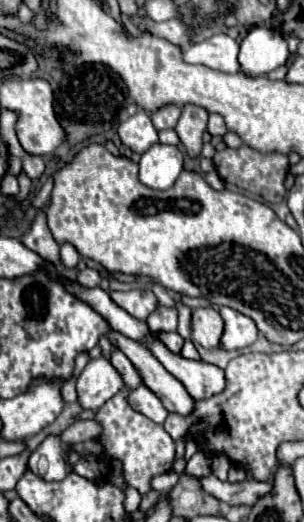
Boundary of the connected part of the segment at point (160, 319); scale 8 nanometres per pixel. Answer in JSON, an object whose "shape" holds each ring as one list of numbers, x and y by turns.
{"shape":[[158,303,158,307,150,313,146,323,152,331,176,331,178,309,176,307,164,307]]}

